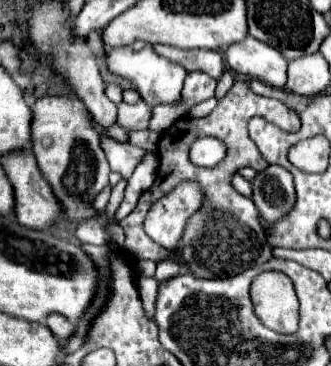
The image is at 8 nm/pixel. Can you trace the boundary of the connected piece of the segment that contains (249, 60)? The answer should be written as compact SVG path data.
M251 36L241 42L233 42L227 50L227 66L243 76L257 78L275 88L285 86L287 62L269 44L263 44Z

